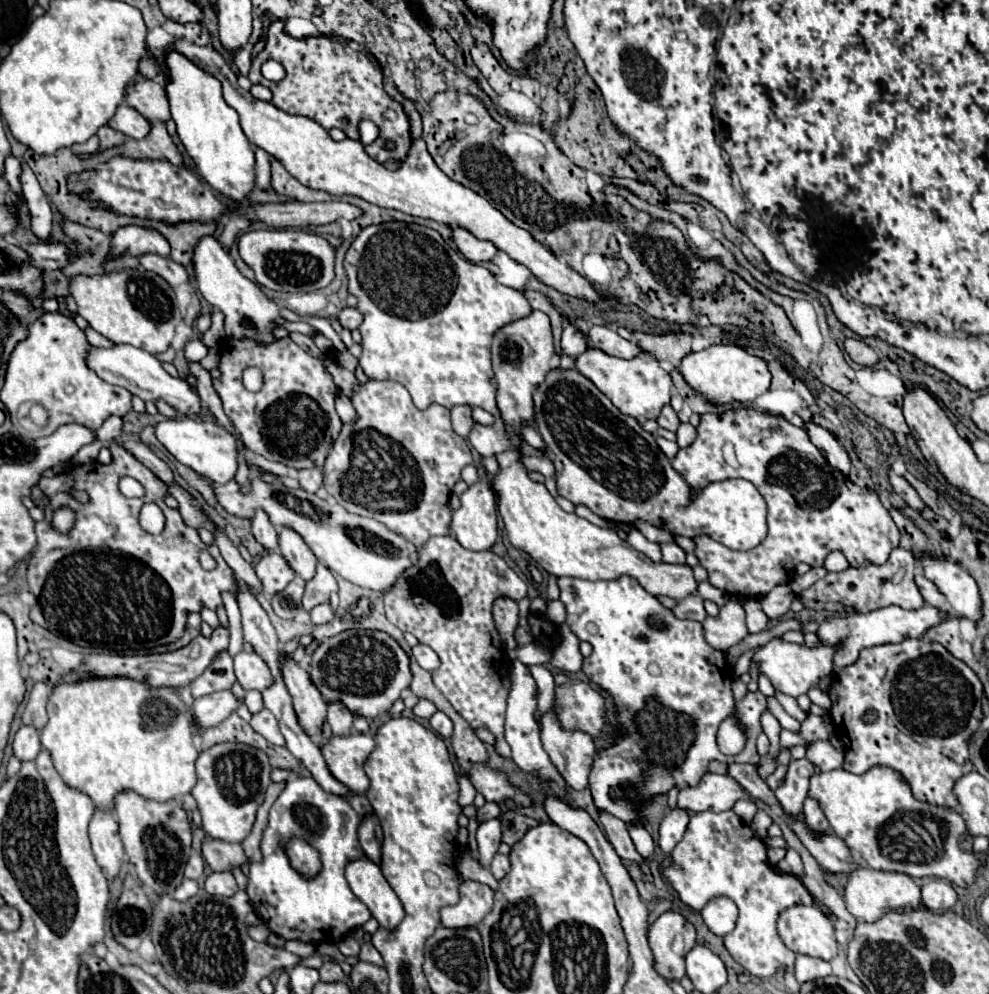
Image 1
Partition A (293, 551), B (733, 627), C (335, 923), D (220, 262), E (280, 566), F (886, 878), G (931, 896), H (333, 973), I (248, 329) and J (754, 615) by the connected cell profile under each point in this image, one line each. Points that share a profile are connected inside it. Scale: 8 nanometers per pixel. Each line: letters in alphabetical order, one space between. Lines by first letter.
A
B
C
D I
E
F
G
H
J

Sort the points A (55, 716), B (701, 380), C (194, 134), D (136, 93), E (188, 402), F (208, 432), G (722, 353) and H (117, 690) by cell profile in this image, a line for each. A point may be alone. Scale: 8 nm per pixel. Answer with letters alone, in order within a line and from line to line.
A H
B G
C
D
E
F

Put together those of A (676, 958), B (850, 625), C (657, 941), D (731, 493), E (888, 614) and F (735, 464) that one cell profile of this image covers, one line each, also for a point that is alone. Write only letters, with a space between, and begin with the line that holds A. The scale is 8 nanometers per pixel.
A C
B E
D
F

